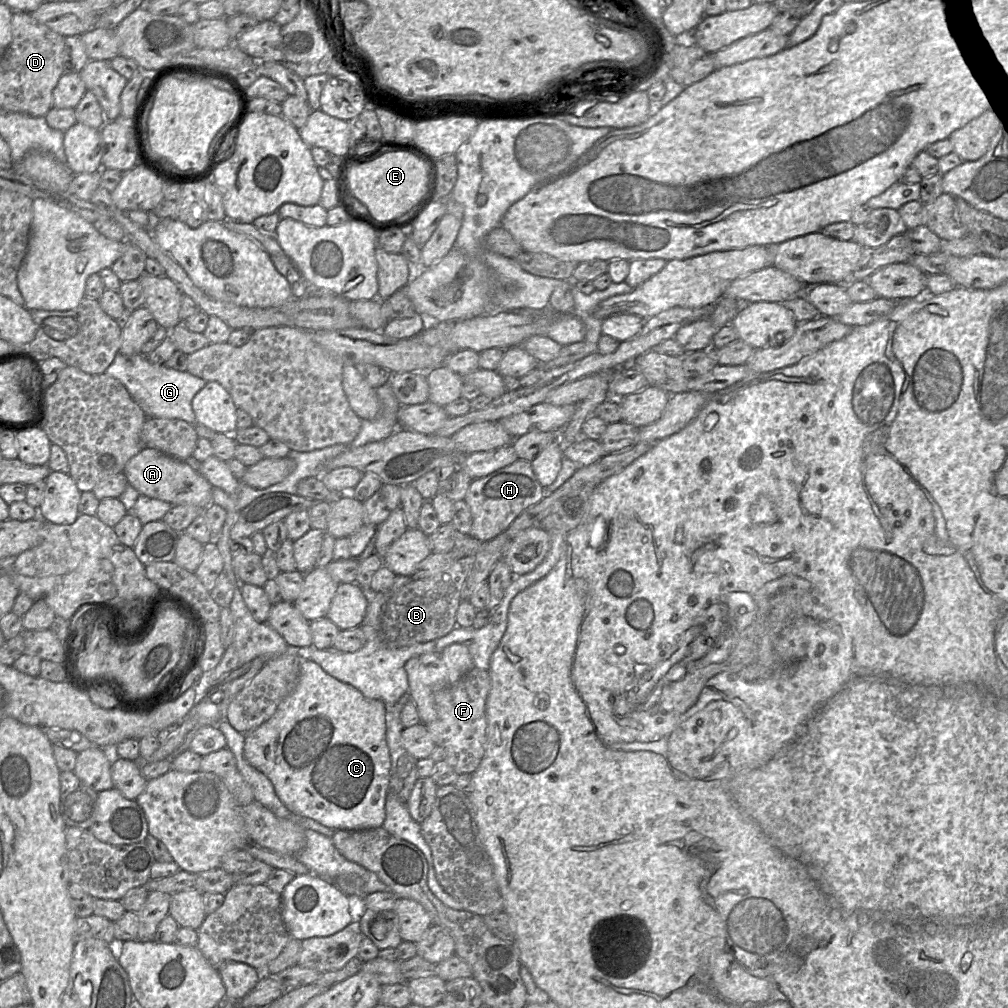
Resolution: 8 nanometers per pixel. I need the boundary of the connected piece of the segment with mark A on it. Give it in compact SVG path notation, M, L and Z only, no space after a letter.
M143 447L126 463L123 473L128 483L140 495L172 505L194 505L207 508L212 504L213 487L197 470L194 470L186 461L172 458L154 448Z

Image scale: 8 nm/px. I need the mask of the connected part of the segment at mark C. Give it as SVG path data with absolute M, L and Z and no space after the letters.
M300 658L299 678L294 690L281 701L271 718L243 734L245 734L245 759L270 779L275 793L291 812L312 818L334 830L365 830L382 827L385 820L385 800L389 791L391 759L386 742L386 707L381 700L365 697L355 687L326 673L317 663Z

